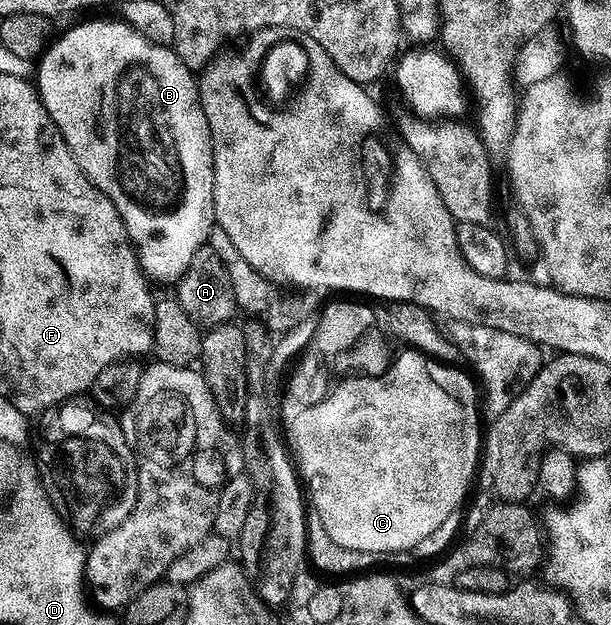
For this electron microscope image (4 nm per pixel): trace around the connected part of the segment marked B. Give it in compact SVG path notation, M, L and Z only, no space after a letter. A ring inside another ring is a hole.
M88 19L77 27L69 29L65 35L57 34L48 44L47 51L40 56L38 66L34 71L34 86L40 93L40 100L46 105L46 113L58 125L70 153L74 153L74 161L86 173L89 181L109 199L118 209L122 217L122 225L128 234L128 242L132 244L136 259L140 263L140 270L144 272L149 280L157 279L160 283L171 284L179 280L180 276L190 265L194 253L198 248L209 242L212 228L216 221L214 213L214 153L212 152L212 134L210 125L206 121L206 113L200 104L200 85L193 68L177 57L172 47L159 47L146 37L142 37L130 24L113 19Z

